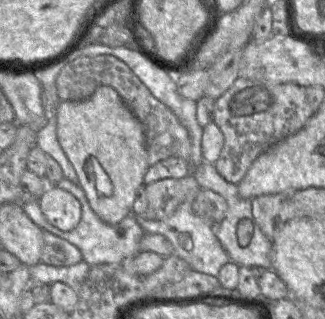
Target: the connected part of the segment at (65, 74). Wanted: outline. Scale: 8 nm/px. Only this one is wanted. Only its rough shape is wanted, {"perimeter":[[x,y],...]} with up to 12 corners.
{"perimeter":[[113,55],[69,62],[56,79],[61,101],[111,86],[141,122],[149,167],[191,140],[177,116]]}

